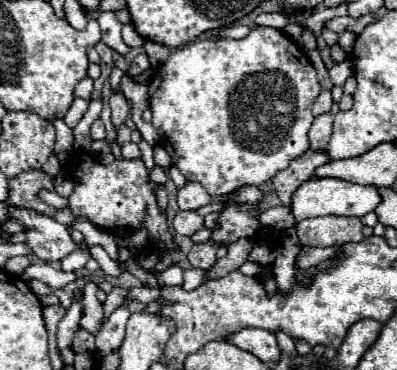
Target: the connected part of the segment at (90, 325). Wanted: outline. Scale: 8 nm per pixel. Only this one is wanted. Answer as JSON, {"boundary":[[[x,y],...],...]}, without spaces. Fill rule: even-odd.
{"boundary":[[[87,282],[85,284],[85,296],[83,296],[83,318],[81,318],[81,328],[89,330],[91,334],[99,332],[101,320],[103,320],[103,306],[95,296],[97,284]]]}

